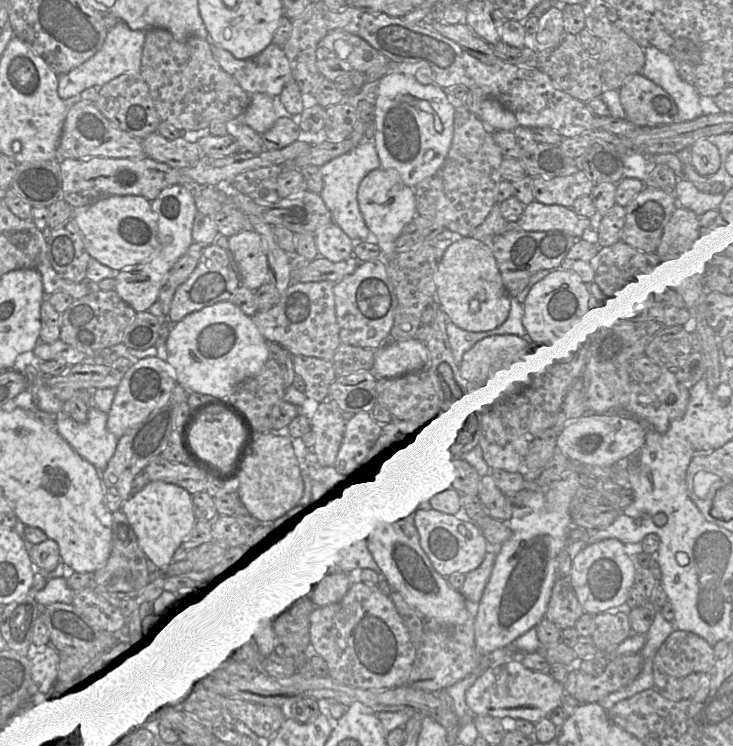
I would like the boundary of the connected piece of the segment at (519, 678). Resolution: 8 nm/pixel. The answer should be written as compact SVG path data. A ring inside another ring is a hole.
M504 659L485 670L466 692L466 703L476 716L502 719L525 719L536 723L561 706L566 694L564 685L546 672L526 668L520 659Z

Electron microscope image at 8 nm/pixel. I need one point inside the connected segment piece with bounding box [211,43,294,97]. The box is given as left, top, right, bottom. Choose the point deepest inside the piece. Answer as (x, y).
(268, 72)

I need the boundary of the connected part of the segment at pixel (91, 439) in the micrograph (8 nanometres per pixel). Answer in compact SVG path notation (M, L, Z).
M89 404L89 410L88 410L88 418L84 423L78 423L75 420L73 420L71 417L67 417L62 420L58 420L57 415L57 421L55 424L55 428L57 432L60 434L60 436L85 460L93 464L96 469L102 473L104 469L106 468L108 462L112 458L112 456L115 453L118 440L113 433L111 433L107 428L107 417L108 414L105 412L102 412L98 408L96 408L93 404Z

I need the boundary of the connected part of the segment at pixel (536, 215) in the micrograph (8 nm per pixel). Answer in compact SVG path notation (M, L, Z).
M534 200L524 206L517 224L526 232L561 231L581 239L584 230L590 226L590 219L577 215L571 208L545 205Z

